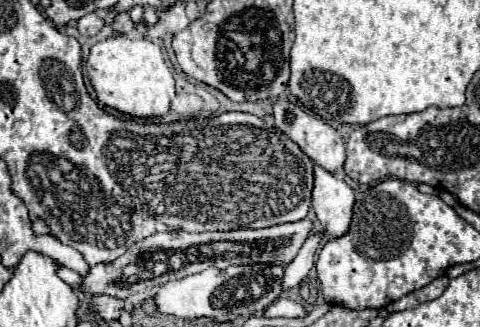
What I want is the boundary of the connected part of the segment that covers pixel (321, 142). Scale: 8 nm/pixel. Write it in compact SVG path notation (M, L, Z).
M279 99L273 105L273 119L275 119L275 127L281 129L291 141L295 141L301 147L301 151L305 155L309 155L317 165L321 165L329 173L343 171L343 165L345 165L345 159L347 159L347 155L345 155L345 143L343 143L341 135L331 125L327 125L321 117L307 113L297 101Z

